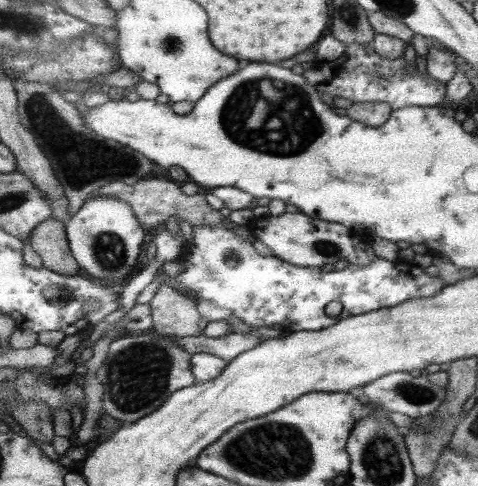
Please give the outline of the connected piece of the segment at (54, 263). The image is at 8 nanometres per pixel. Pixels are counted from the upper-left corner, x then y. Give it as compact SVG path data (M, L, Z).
M52 218L44 222L35 231L30 242L42 255L46 267L72 276L84 273L83 266L73 253L64 221Z

